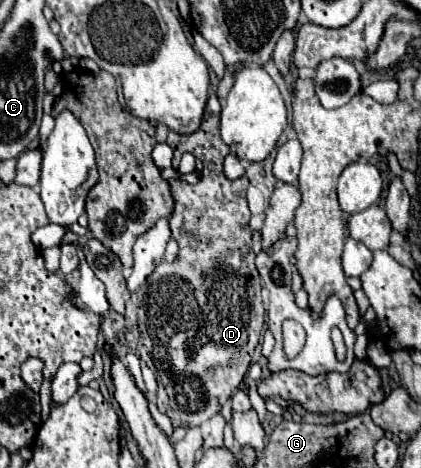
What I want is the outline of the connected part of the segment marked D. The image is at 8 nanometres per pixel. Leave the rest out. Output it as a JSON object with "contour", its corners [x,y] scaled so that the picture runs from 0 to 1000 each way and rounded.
{"contour":[[[511,203],[496,207],[492,216],[492,229],[487,229],[487,246],[482,246],[482,263],[477,271],[454,284],[454,288],[425,288],[416,280],[401,280],[397,288],[397,310],[411,318],[411,361],[425,361],[425,340],[435,327],[458,327],[477,348],[482,348],[482,378],[477,378],[477,391],[463,391],[463,395],[449,395],[430,382],[401,382],[401,404],[406,404],[406,417],[416,425],[416,451],[401,468],[401,481],[406,481],[406,502],[411,511],[425,519],[425,553],[416,553],[411,562],[382,562],[368,583],[335,609],[335,618],[325,622],[325,682],[330,682],[330,707],[335,707],[335,720],[330,720],[330,750],[349,750],[354,759],[354,771],[359,771],[359,784],[363,793],[373,797],[378,814],[378,840],[373,840],[373,870],[382,882],[392,882],[392,835],[401,844],[401,870],[406,878],[397,878],[397,891],[406,895],[411,912],[458,912],[458,908],[477,908],[482,900],[501,895],[506,887],[515,887],[530,870],[530,861],[553,844],[553,835],[572,823],[591,780],[596,780],[596,759],[615,733],[615,716],[620,716],[620,703],[625,703],[625,665],[620,665],[620,609],[615,609],[615,583],[601,566],[587,566],[582,558],[582,541],[591,541],[591,528],[596,528],[596,511],[591,511],[591,447],[587,447],[587,425],[582,425],[582,408],[591,400],[591,382],[587,378],[568,378],[558,387],[539,382],[534,370],[530,370],[530,340],[544,331],[544,314],[530,306],[530,297],[520,293],[520,241],[525,241],[525,220]]]}

